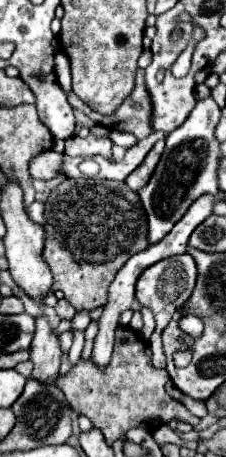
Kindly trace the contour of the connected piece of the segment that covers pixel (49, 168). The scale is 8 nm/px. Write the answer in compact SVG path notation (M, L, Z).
M45 152L39 154L33 162L31 162L31 176L37 180L53 180L57 176L65 176L63 170L63 154L59 152Z

